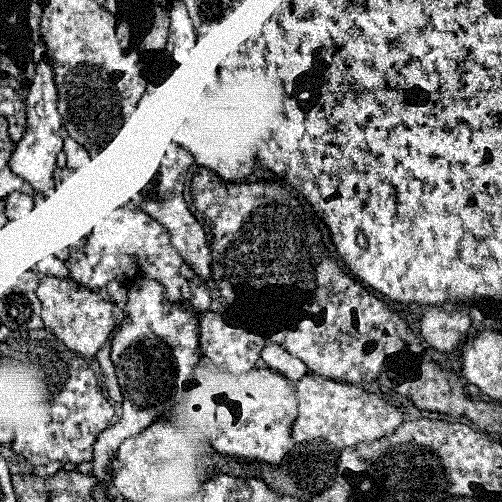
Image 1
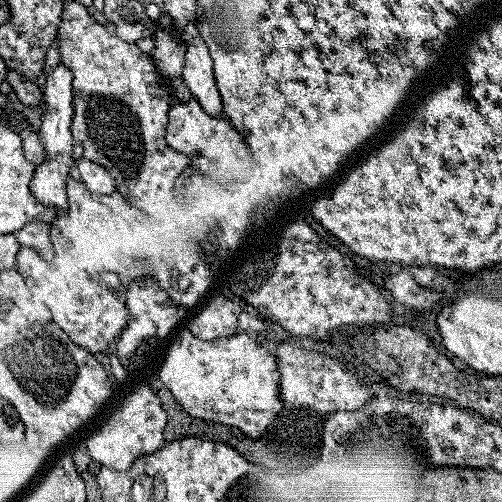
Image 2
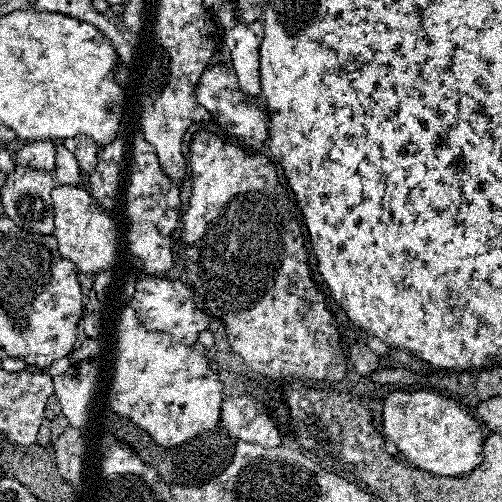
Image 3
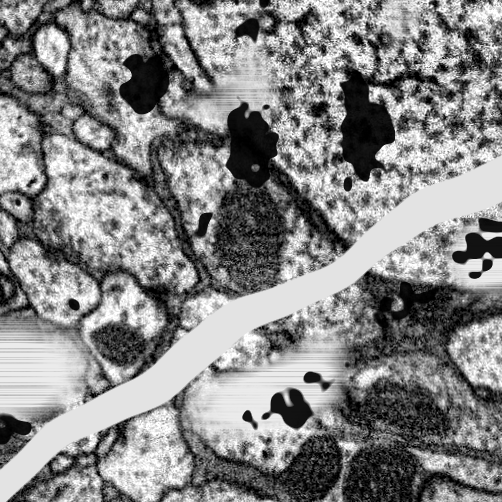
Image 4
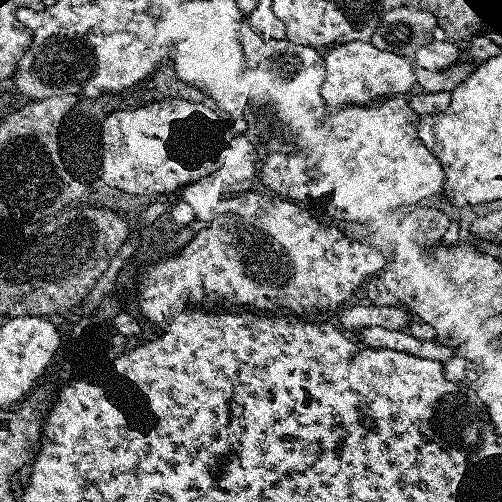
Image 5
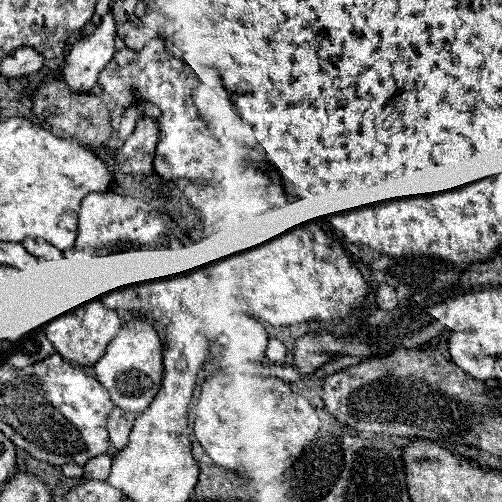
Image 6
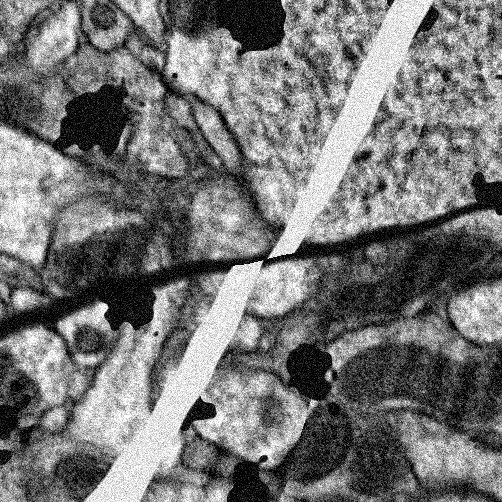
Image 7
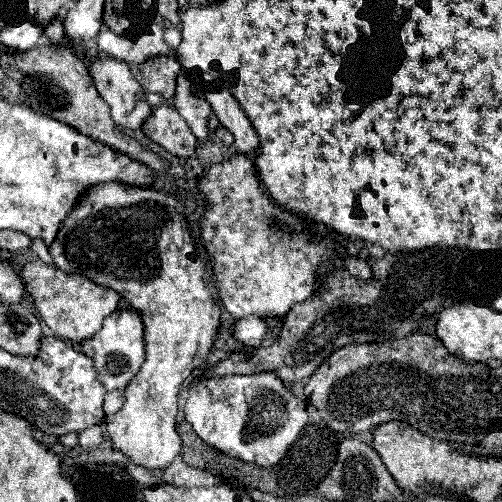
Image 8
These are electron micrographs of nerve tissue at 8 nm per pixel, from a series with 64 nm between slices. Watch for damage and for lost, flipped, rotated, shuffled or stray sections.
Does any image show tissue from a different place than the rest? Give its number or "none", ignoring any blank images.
none

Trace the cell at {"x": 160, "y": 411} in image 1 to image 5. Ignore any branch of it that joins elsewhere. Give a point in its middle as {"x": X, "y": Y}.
{"x": 285, "y": 80}

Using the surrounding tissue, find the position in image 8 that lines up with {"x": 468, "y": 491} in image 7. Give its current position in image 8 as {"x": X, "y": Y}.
{"x": 450, "y": 499}

